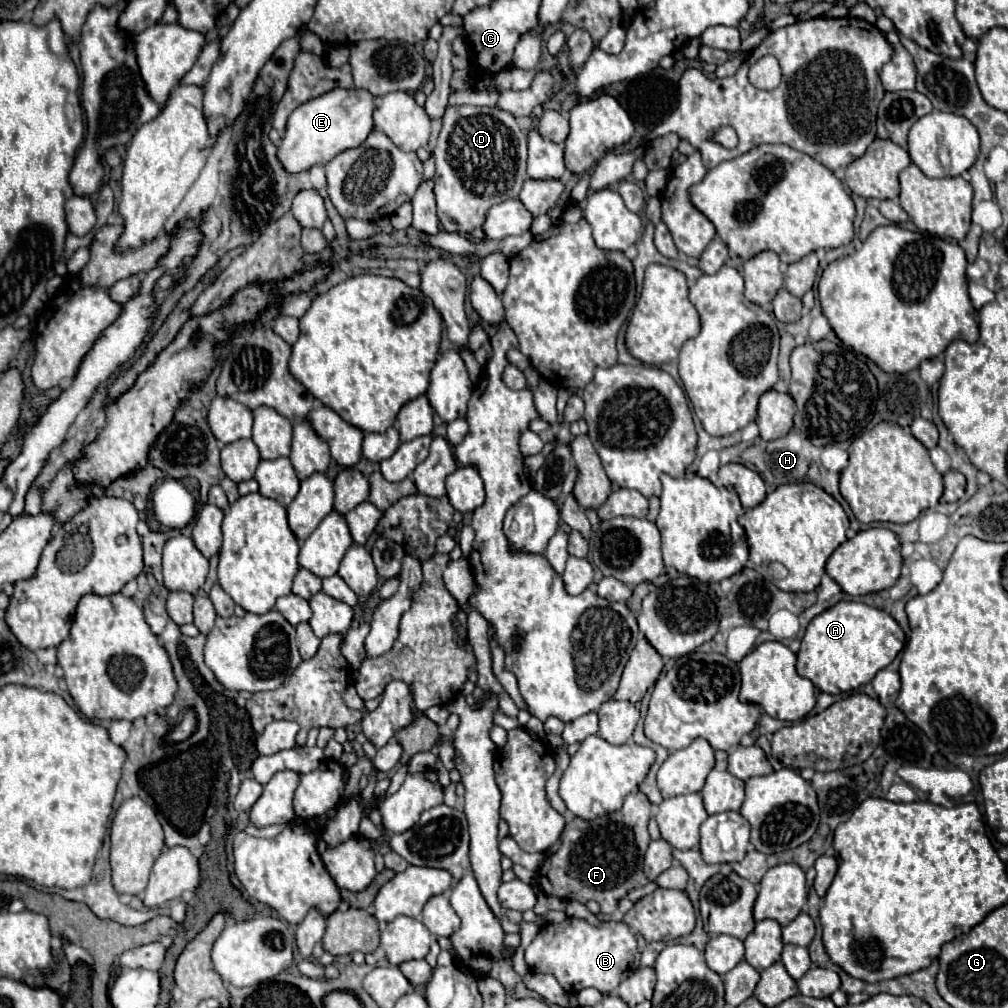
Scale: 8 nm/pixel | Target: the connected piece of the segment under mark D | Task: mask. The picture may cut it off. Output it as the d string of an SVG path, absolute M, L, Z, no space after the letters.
M448 106L442 118L442 130L436 142L436 174L434 194L438 204L438 218L446 232L472 232L482 228L486 210L508 198L516 198L526 180L526 134L520 130L510 112L488 106Z

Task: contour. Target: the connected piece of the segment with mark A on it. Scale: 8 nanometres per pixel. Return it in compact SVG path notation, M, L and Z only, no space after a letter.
M838 602L808 624L796 670L826 694L846 694L870 682L878 670L886 668L904 648L904 642L902 628L888 612L862 602Z

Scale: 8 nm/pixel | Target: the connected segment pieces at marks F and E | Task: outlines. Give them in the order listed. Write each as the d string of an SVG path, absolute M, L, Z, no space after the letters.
M632 792L626 796L624 806L606 816L598 816L594 820L584 820L584 818L572 818L562 834L562 844L560 850L550 854L546 862L540 866L536 872L536 880L542 886L542 890L548 896L556 896L560 900L576 900L586 904L588 900L596 900L600 904L602 914L612 914L618 908L618 900L626 896L628 890L646 886L650 880L642 872L642 862L644 862L644 852L650 844L650 834L648 834L648 818L652 814L652 804L642 792Z
M336 88L320 98L314 98L302 106L298 106L286 124L286 132L280 140L276 158L282 162L288 174L306 172L312 166L328 164L336 154L360 146L370 130L374 128L372 122L374 112L374 98L366 90L344 90Z

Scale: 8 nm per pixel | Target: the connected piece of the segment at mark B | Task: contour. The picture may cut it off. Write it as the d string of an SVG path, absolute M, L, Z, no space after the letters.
M566 918L560 924L544 924L524 954L526 954L526 964L530 966L532 972L556 976L556 980L568 994L576 994L582 988L596 988L602 994L612 994L618 988L618 984L636 970L634 964L636 934L624 922L610 920L610 922L602 922L600 926L592 926L590 922L580 918Z

